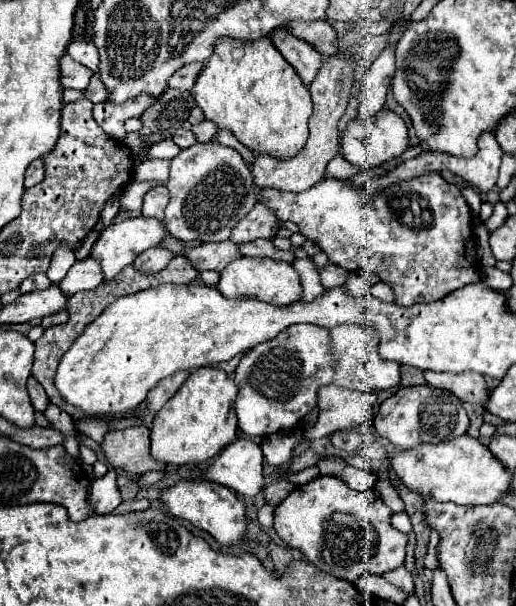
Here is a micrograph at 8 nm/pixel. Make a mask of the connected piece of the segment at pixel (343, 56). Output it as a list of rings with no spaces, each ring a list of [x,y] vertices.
[[[358,19],[350,23],[350,29],[346,33],[340,33],[336,39],[336,53],[324,57],[324,63],[316,75],[316,79],[310,83],[310,95],[314,101],[314,113],[310,117],[310,137],[304,149],[300,149],[294,157],[290,159],[278,159],[272,155],[258,155],[252,163],[252,175],[254,175],[254,185],[256,187],[274,187],[282,191],[292,191],[292,193],[302,193],[314,187],[326,171],[326,165],[330,159],[340,151],[338,143],[338,121],[344,115],[344,109],[350,99],[350,91],[354,85],[354,73],[358,67],[358,61],[352,59],[356,51],[360,49],[362,43],[366,43],[372,37],[380,37],[382,33],[388,33],[392,29],[390,19],[382,19],[378,23],[374,21],[364,21]]]

